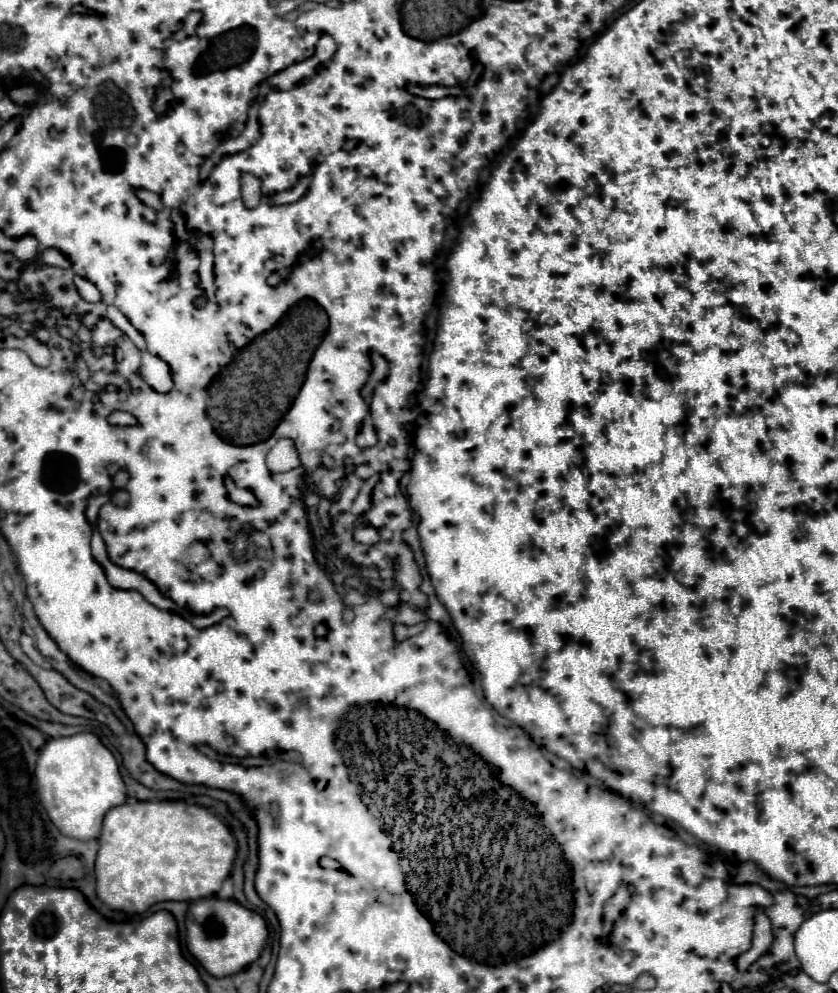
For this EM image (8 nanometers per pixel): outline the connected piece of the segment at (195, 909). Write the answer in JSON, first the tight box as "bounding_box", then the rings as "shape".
{"bounding_box":[186,897,268,977],"shape":[[[208,897],[190,903],[186,917],[186,943],[188,951],[204,965],[204,969],[214,977],[228,977],[242,971],[246,965],[260,957],[260,951],[268,939],[266,921],[242,907],[232,899]]]}

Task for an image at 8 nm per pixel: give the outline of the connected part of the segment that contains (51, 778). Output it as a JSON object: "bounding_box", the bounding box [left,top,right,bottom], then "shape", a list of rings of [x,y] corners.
{"bounding_box":[36,731,126,841],"shape":[[[84,731],[72,737],[48,739],[40,749],[36,765],[36,781],[40,801],[50,821],[66,837],[80,841],[98,839],[106,811],[126,801],[126,785],[122,781],[118,761],[108,747],[102,745],[98,735]]]}

